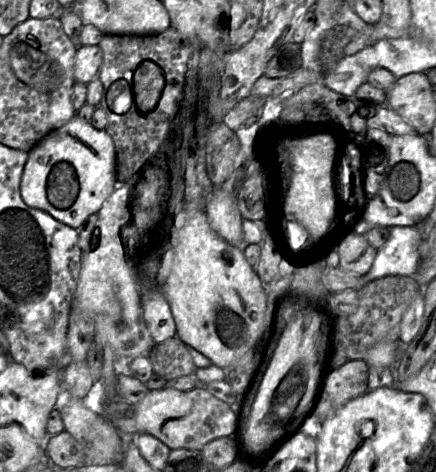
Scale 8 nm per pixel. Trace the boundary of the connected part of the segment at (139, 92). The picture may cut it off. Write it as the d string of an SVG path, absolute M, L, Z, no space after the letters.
M149 60L139 64L133 76L133 94L137 109L143 114L153 111L164 90L164 76L160 67Z

